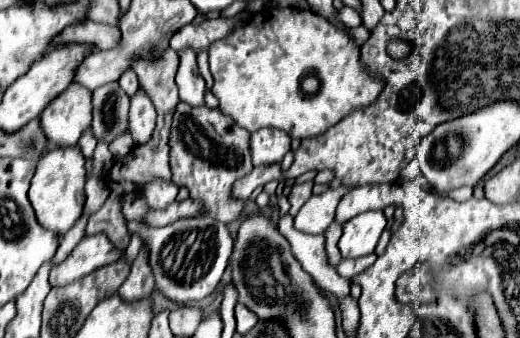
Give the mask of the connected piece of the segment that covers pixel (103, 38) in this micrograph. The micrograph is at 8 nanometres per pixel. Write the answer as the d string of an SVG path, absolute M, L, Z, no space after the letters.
M85 20L81 24L65 28L53 44L67 44L67 42L87 42L95 44L99 50L109 50L119 44L119 28L113 24L99 24L93 20Z

